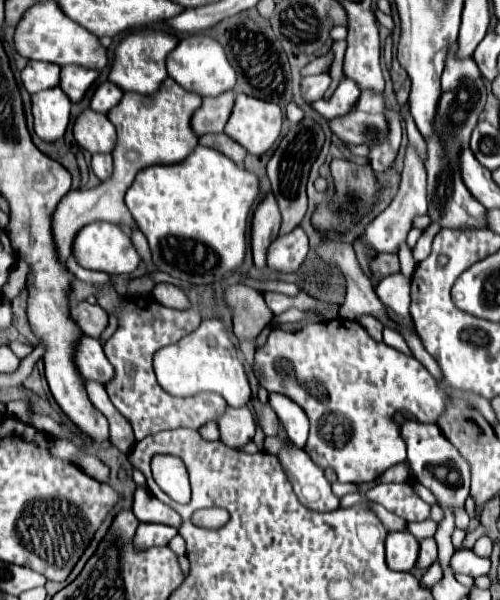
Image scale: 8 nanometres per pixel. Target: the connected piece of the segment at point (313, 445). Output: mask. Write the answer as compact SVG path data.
M330 319L316 325L306 325L300 331L284 331L274 327L266 343L256 349L254 375L266 391L284 393L306 411L310 419L310 437L304 451L316 463L320 463L320 467L332 467L340 483L360 485L374 481L388 467L406 459L400 427L392 421L396 411L406 409L422 423L434 423L440 411L444 411L444 395L440 395L436 379L420 361L416 361L412 355L388 347L386 343L376 343L364 331L364 327L360 327L360 323L348 319Z

